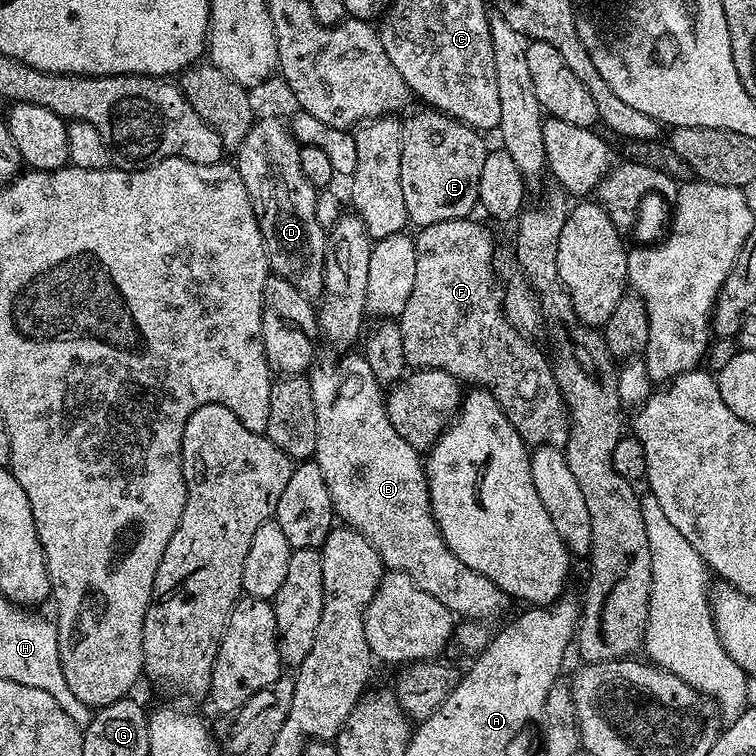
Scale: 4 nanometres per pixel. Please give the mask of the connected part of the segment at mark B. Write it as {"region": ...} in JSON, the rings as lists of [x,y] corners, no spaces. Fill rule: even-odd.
{"region":[[[344,354],[341,360],[324,360],[321,359],[316,367],[310,372],[312,382],[312,393],[314,394],[314,406],[316,407],[316,429],[318,430],[318,442],[316,443],[316,455],[314,463],[322,470],[322,478],[326,478],[326,490],[330,490],[330,498],[332,499],[332,510],[337,517],[340,516],[345,525],[360,532],[362,538],[366,538],[366,542],[370,542],[370,546],[374,546],[374,550],[378,550],[378,554],[382,558],[385,569],[393,572],[401,572],[410,577],[418,587],[426,590],[426,594],[430,594],[434,598],[438,598],[438,602],[442,602],[442,606],[446,606],[457,617],[467,618],[469,621],[488,622],[491,616],[496,616],[504,608],[506,597],[502,589],[494,582],[490,582],[490,578],[486,578],[482,574],[478,574],[478,570],[470,570],[470,566],[466,566],[456,557],[450,550],[450,546],[446,546],[446,542],[442,538],[442,534],[436,525],[436,519],[432,516],[432,507],[430,506],[430,494],[428,493],[428,479],[424,473],[425,461],[422,459],[421,453],[410,446],[410,442],[406,442],[406,438],[401,438],[398,430],[394,430],[394,426],[390,426],[390,418],[384,409],[386,399],[385,393],[382,391],[382,385],[378,382],[378,378],[374,378],[374,370],[370,370],[370,362],[366,362],[363,354],[356,356],[348,356],[352,354]]]}

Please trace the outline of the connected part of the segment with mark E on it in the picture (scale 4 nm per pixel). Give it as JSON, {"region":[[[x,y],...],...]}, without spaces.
{"region":[[[424,110],[428,112],[416,112],[413,116],[405,115],[403,117],[400,129],[402,130],[402,174],[400,181],[402,182],[402,198],[406,198],[406,210],[408,211],[409,221],[417,229],[430,226],[434,222],[450,222],[451,220],[467,220],[473,215],[472,211],[477,211],[480,203],[480,195],[478,194],[478,178],[482,178],[482,162],[486,162],[490,151],[489,145],[484,145],[484,140],[479,131],[471,128],[469,124],[463,124],[462,121],[456,120],[453,116],[447,116],[445,112],[439,110]]]}

